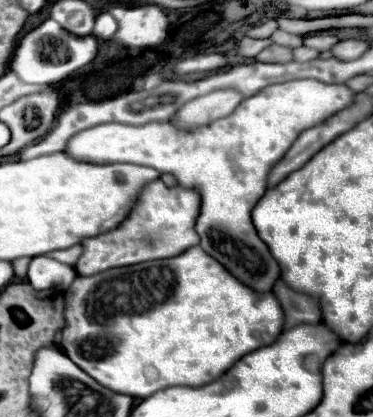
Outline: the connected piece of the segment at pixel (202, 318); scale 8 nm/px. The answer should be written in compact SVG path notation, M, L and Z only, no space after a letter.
M192 246L180 256L166 260L112 268L94 276L78 276L66 290L64 316L66 328L62 330L62 346L66 356L102 386L140 400L162 388L204 386L220 378L244 354L272 344L284 326L284 310L274 292L252 294L252 290L240 286L220 262L204 254L200 246Z

